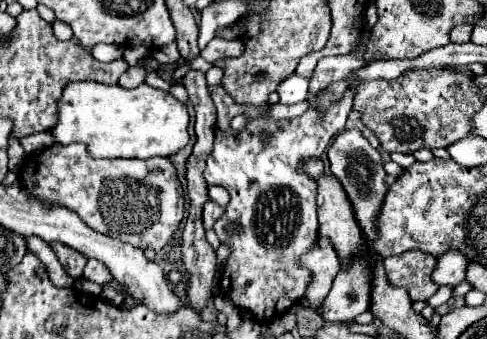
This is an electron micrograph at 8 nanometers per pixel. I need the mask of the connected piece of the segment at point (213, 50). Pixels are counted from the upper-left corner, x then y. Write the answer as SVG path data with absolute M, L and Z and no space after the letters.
M216 37L212 39L212 43L208 43L208 47L204 51L200 51L200 55L208 61L208 63L216 63L218 59L224 59L224 57L240 57L242 55L242 47L238 43L238 39L222 39L222 37Z

